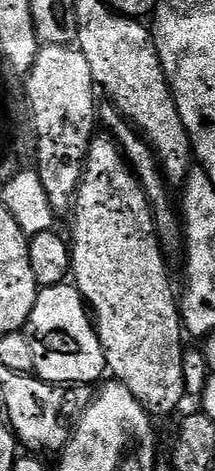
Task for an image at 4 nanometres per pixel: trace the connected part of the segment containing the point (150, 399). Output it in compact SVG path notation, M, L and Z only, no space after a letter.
M96 137L92 141L69 221L73 285L83 295L83 301L93 315L107 370L115 373L112 374L114 381L133 392L148 414L158 416L173 413L182 404L183 398L188 397L183 367L185 327L181 306L171 287L171 278L167 275L167 262L163 259L165 251L159 235L155 233L155 213L151 210L151 201L145 196L143 185L135 177L135 171L128 166L114 138Z

